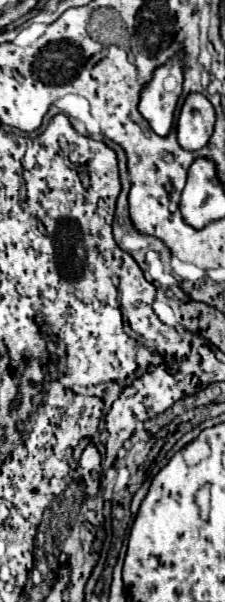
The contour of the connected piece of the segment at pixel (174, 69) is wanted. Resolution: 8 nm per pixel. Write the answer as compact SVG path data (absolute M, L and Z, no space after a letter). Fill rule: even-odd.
M176 56L172 66L156 70L150 84L146 84L140 98L140 114L150 122L158 136L166 136L172 126L172 114L182 92L182 58Z

